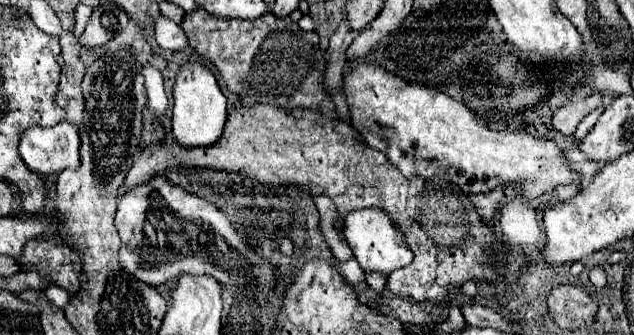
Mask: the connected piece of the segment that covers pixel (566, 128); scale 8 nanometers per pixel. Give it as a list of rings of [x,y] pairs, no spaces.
[[[599,92],[587,96],[585,100],[577,100],[577,102],[569,102],[567,106],[559,108],[553,114],[553,128],[565,136],[571,136],[577,128],[577,124],[595,108],[599,108],[603,104],[603,98]]]

